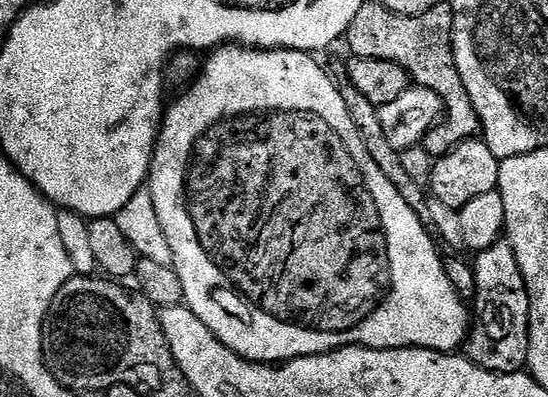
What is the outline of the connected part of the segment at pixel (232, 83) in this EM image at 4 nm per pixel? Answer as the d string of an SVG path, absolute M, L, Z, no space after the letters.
M222 46L222 47L219 47L219 48L218 48L218 49L217 49L217 50L214 50L214 51L211 51L211 52L210 52L210 53L209 53L209 56L208 56L208 59L207 59L207 60L206 60L206 61L205 61L205 63L203 63L203 65L202 65L202 75L201 75L201 76L199 76L199 77L198 77L198 79L197 79L197 80L195 80L195 81L194 81L194 83L193 83L193 84L191 84L191 85L190 85L190 87L189 87L189 88L187 88L187 89L185 89L185 91L183 91L183 92L182 92L182 93L181 93L181 95L179 95L179 96L182 96L182 97L180 97L180 98L179 98L179 100L178 100L178 101L176 101L176 102L175 102L175 104L174 104L174 105L172 105L172 106L171 106L171 108L170 108L170 105L169 105L169 107L167 107L167 108L166 108L166 109L165 109L165 112L164 112L164 119L163 119L163 121L162 121L162 123L161 123L161 125L160 125L160 127L159 127L159 129L158 129L158 140L157 140L157 141L156 141L156 142L155 142L155 143L154 143L154 157L153 157L153 158L152 158L152 162L151 162L151 163L150 163L150 174L149 174L149 177L148 177L148 187L149 187L149 190L150 190L150 193L151 193L151 194L152 194L152 202L156 202L156 218L160 218L160 226L161 226L161 227L162 227L162 229L164 229L164 238L168 238L168 246L172 246L172 258L173 258L173 259L174 259L174 262L173 262L173 265L172 265L172 266L173 266L173 268L174 268L174 269L175 269L175 270L177 270L177 271L178 271L178 273L179 273L179 274L180 274L180 282L181 282L181 283L182 283L182 285L183 285L183 286L184 286L184 304L185 304L185 307L187 307L187 308L190 308L190 309L191 309L191 310L192 310L192 314L196 314L196 318L200 318L200 322L204 322L204 326L208 326L208 330L212 330L212 334L216 334L216 338L220 338L220 342L224 342L224 346L228 346L228 350L232 350L232 351L233 351L233 352L235 352L235 353L236 353L236 354L240 354L240 355L241 355L241 356L243 356L243 358L245 358L245 360L255 360L255 362L257 362L257 363L258 363L258 364L277 364L277 363L279 363L279 362L285 362L285 361L287 361L287 360L295 360L295 359L296 359L296 358L300 358L300 357L301 357L301 356L315 356L315 355L316 355L316 354L320 354L320 353L321 353L321 352L334 352L334 351L335 351L335 350L336 350L336 349L337 349L337 348L345 348L345 347L347 347L347 346L357 346L357 347L360 347L360 348L427 348L427 349L428 349L428 350L436 350L436 351L437 351L437 352L448 352L448 353L451 353L451 354L454 354L454 353L457 353L457 352L458 352L458 351L459 351L459 349L461 349L461 348L462 348L462 347L463 347L463 345L465 345L465 343L466 343L466 338L467 338L467 335L468 335L468 333L469 333L469 331L470 331L470 325L471 325L471 323L472 323L472 320L471 320L471 317L470 317L470 316L469 316L469 315L468 315L468 308L467 308L467 305L466 305L466 308L465 308L465 306L464 306L464 305L462 305L462 300L461 300L461 298L460 298L460 297L458 297L458 292L457 292L457 290L456 290L456 289L454 289L454 284L453 284L453 282L452 282L452 281L450 281L450 276L449 276L449 274L448 274L448 273L446 273L446 268L445 268L445 266L444 266L444 265L442 265L442 260L441 260L441 258L440 258L440 257L438 257L438 248L437 248L437 246L436 246L436 245L434 245L434 239L435 239L435 237L434 237L434 236L433 236L433 235L431 235L431 233L429 233L429 232L427 232L427 230L426 230L426 227L425 227L425 226L424 226L424 225L422 225L422 223L421 223L421 222L420 222L420 218L419 218L419 217L418 217L418 215L417 215L417 214L416 214L416 213L414 213L414 211L413 211L413 210L412 210L412 206L408 206L408 202L404 202L404 198L400 198L400 190L396 190L396 186L392 186L392 182L388 182L388 178L384 178L384 173L383 173L383 172L381 172L381 171L380 171L380 166L376 166L376 162L372 162L372 157L370 157L370 155L369 155L369 154L368 154L368 150L367 150L367 149L366 149L366 147L365 147L365 146L364 146L364 142L363 142L363 141L362 141L362 139L361 139L361 138L360 138L360 134L359 134L359 133L358 133L358 131L357 131L357 130L356 130L356 126L355 126L355 124L353 124L353 123L352 123L352 118L351 118L351 116L350 116L350 115L349 115L349 114L348 114L348 106L344 106L344 98L343 98L343 97L342 97L342 90L341 90L341 87L339 87L339 85L338 85L338 84L337 84L337 83L336 83L336 84L335 84L335 85L334 85L334 84L333 84L333 82L332 82L332 81L330 81L330 76L329 76L329 74L328 74L328 73L326 73L326 72L325 72L325 70L324 70L324 69L322 69L322 68L321 68L321 66L320 66L320 65L318 65L318 64L317 64L317 62L316 62L316 61L314 61L314 60L317 60L317 59L315 59L315 57L314 57L314 56L313 56L313 55L311 55L311 53L309 53L309 52L297 52L297 51L296 51L296 50L292 50L292 49L291 49L291 48L251 48L251 47L249 47L249 46Z

